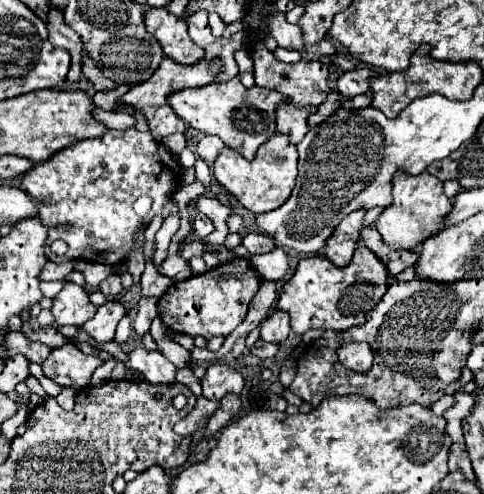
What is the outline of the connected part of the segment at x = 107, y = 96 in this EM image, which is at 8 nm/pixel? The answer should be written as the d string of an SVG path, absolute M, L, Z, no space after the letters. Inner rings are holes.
M118 86L116 90L110 90L110 92L96 92L94 94L94 104L98 106L98 108L102 108L102 110L112 110L112 108L116 108L116 102L118 102L118 98L122 96L122 94L126 94L128 92L128 86Z

